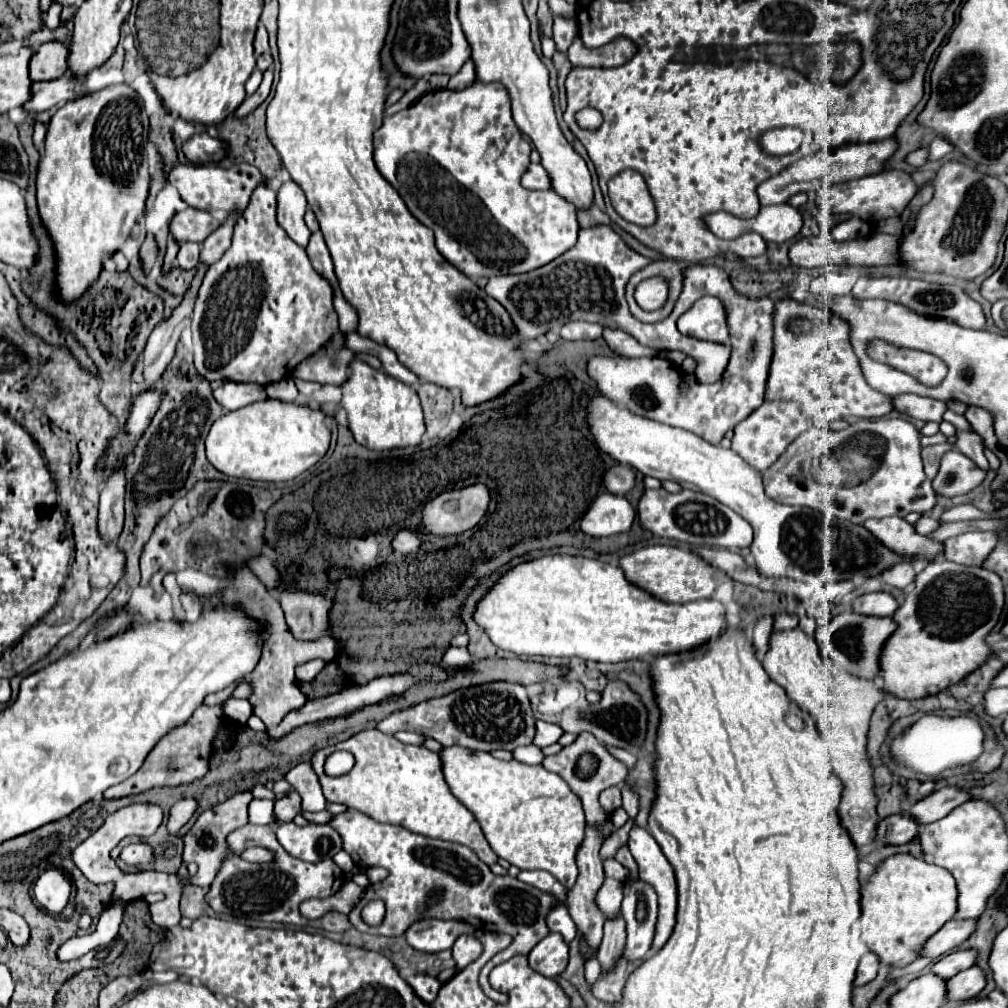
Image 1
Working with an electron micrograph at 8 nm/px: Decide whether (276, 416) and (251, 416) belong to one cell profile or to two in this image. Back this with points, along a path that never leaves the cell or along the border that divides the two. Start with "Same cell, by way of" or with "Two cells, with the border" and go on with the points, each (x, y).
Same cell, by way of (268, 408)

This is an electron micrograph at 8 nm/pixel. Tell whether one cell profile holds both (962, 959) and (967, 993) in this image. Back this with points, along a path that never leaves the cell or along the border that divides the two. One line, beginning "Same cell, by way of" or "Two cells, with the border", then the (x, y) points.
Two cells, with the border (947, 981), (953, 978), (953, 976), (956, 976), (957, 974), (963, 972), (963, 970), (968, 970), (969, 968), (971, 968), (971, 966), (976, 965)

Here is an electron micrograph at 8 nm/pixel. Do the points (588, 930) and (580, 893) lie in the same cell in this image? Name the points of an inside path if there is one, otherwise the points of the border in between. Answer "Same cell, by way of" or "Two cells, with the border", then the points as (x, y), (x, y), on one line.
Same cell, by way of (581, 913)

